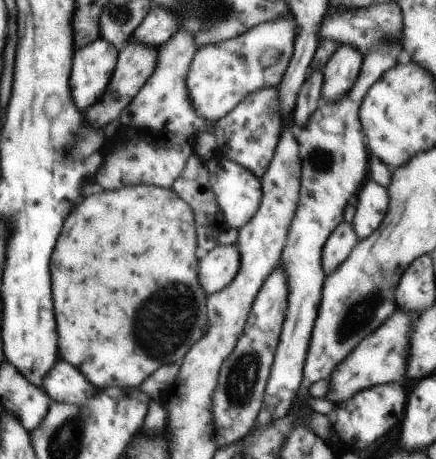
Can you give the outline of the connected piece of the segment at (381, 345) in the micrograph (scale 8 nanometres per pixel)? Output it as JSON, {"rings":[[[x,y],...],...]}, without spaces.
{"rings":[[[395,311],[383,327],[379,327],[379,331],[375,331],[373,335],[369,335],[367,339],[363,339],[363,343],[359,343],[359,347],[347,357],[343,359],[343,363],[335,366],[331,372],[329,382],[329,399],[333,403],[339,401],[347,401],[351,399],[355,393],[359,391],[369,390],[375,385],[383,385],[383,383],[403,383],[405,381],[405,361],[407,361],[407,337],[411,331],[411,323],[417,319],[417,315],[405,313],[405,311]]]}

